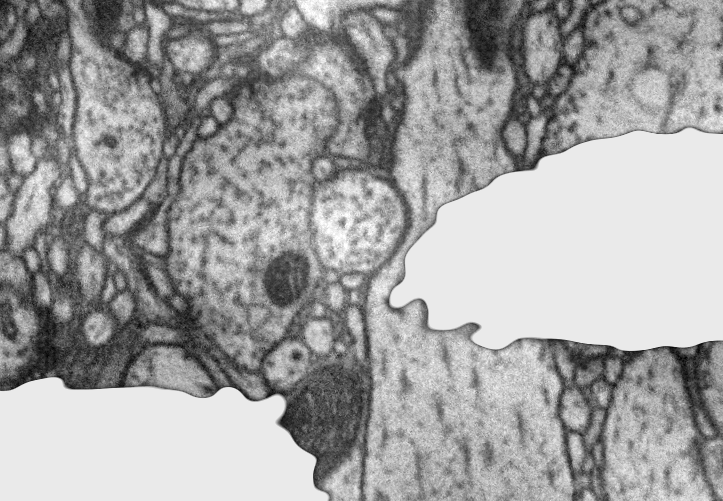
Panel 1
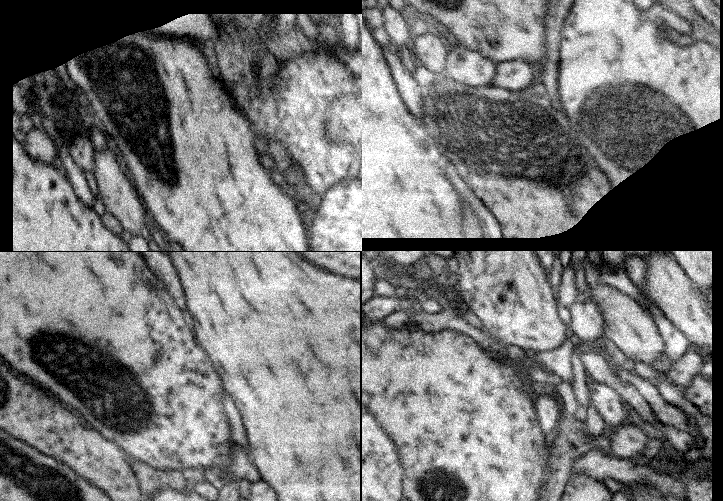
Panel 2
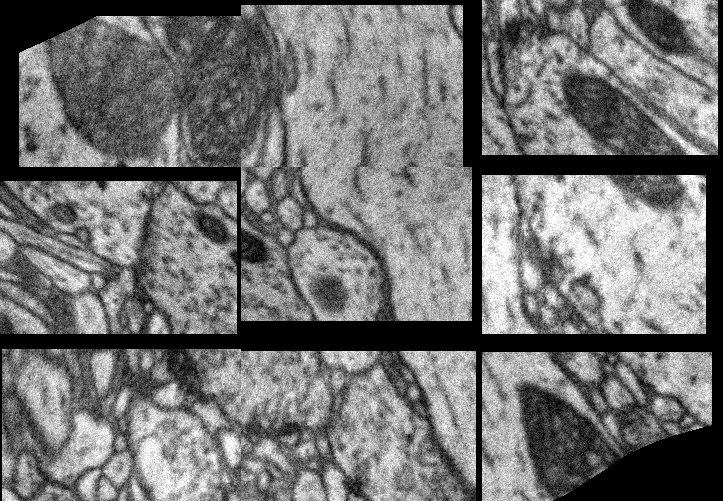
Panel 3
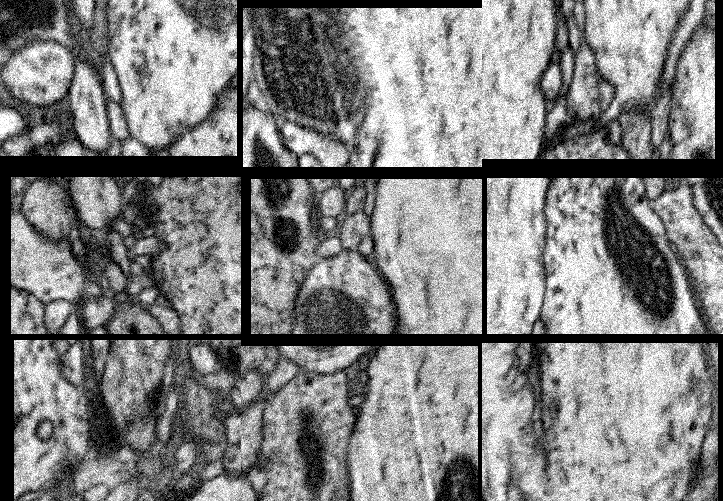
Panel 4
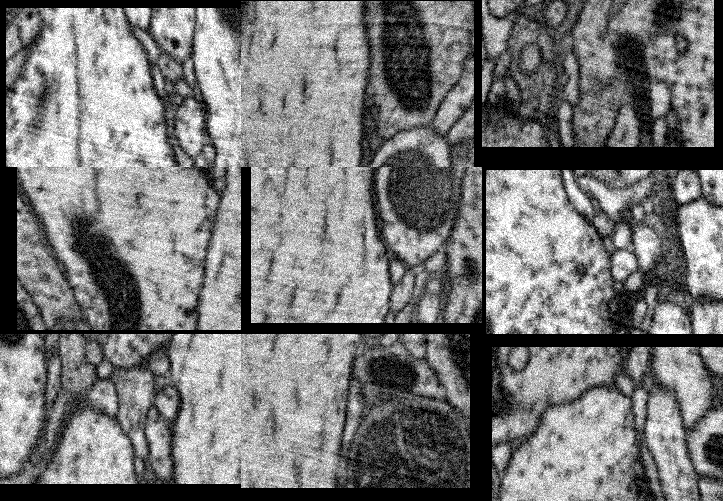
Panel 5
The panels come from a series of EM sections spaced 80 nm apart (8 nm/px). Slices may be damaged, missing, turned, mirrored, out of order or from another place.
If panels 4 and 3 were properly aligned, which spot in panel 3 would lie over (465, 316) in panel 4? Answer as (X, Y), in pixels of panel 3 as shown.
(427, 219)

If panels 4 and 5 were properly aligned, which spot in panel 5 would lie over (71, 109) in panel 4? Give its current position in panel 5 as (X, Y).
(683, 406)

